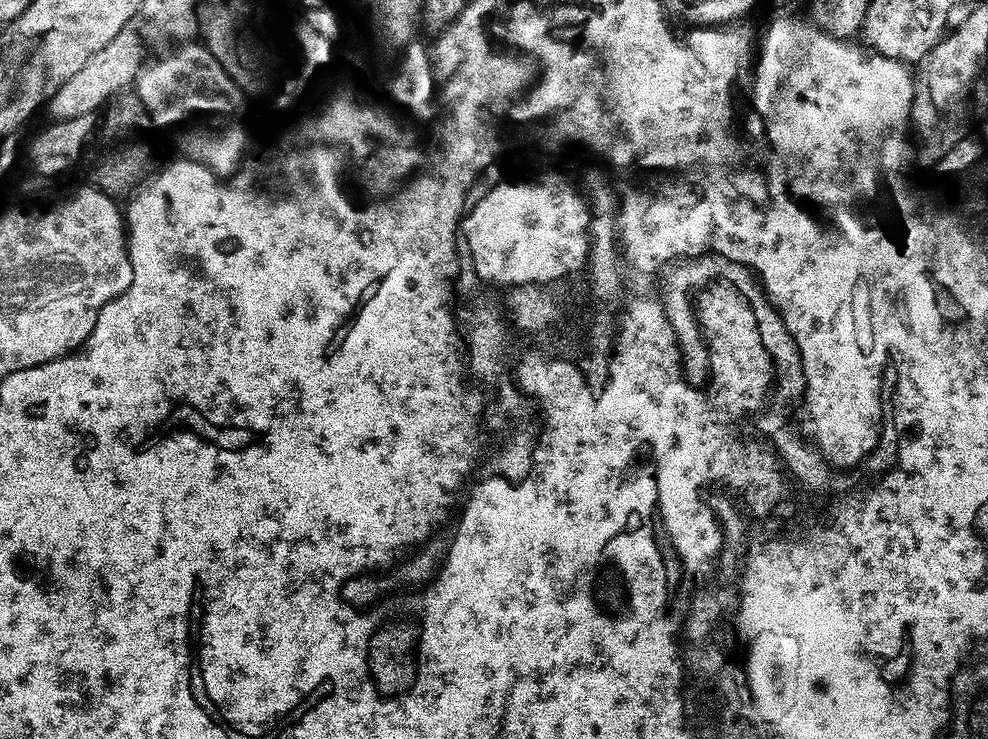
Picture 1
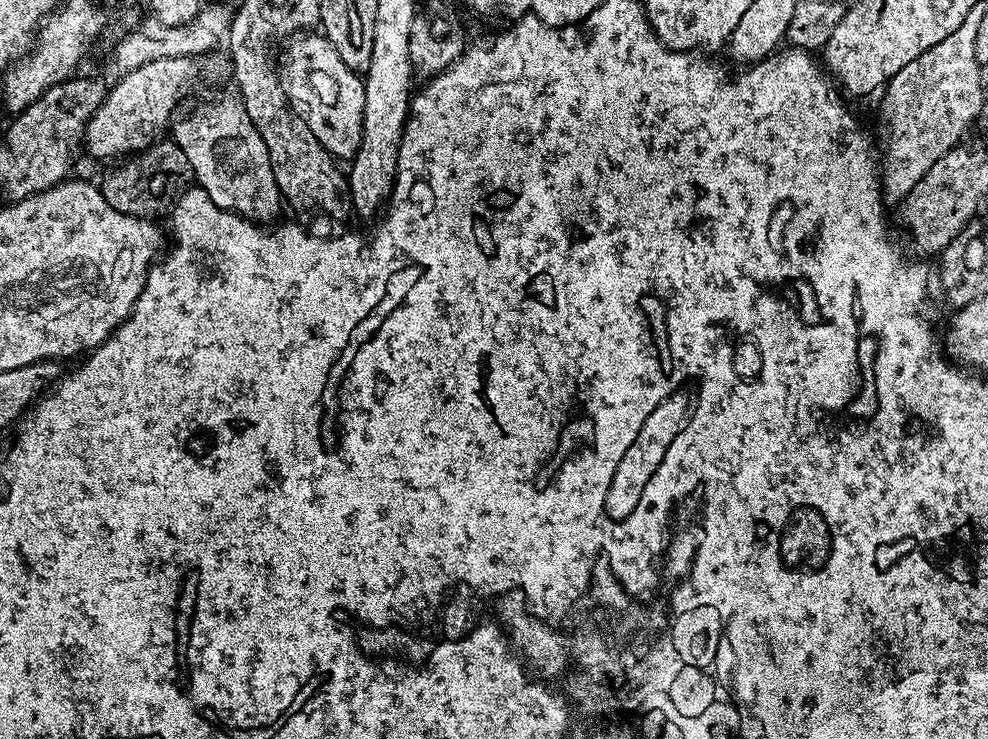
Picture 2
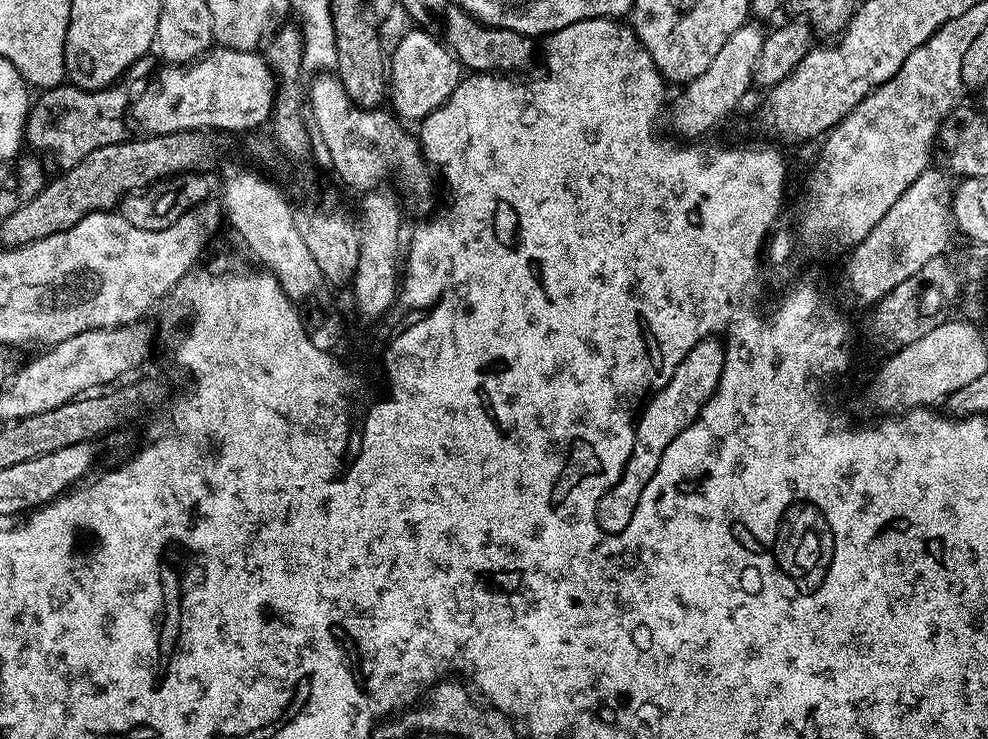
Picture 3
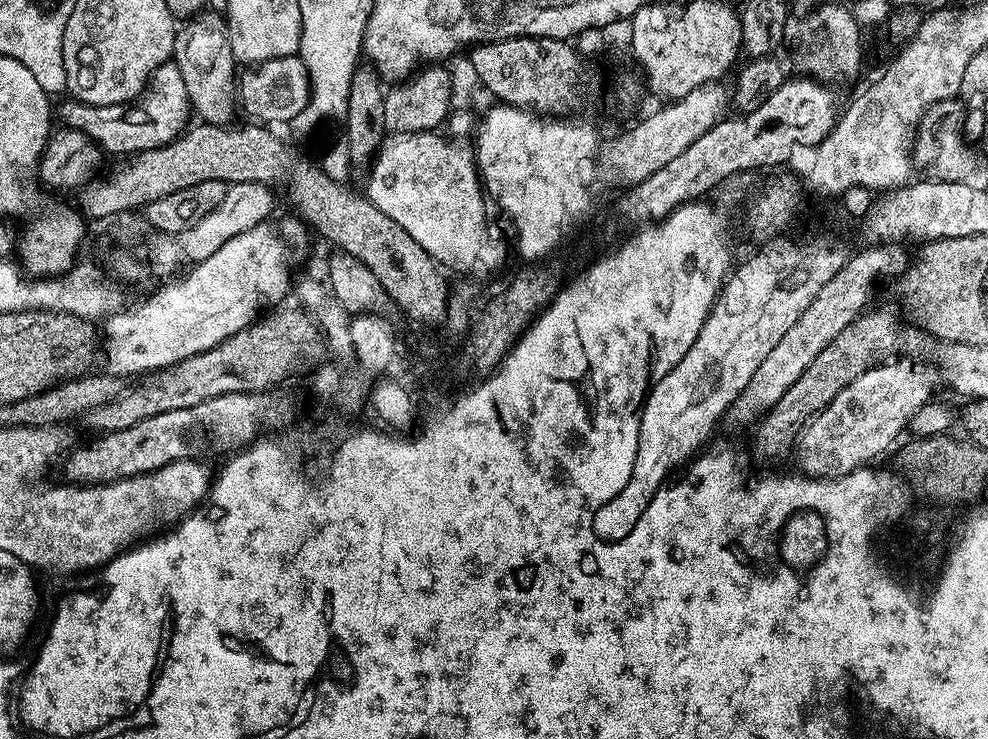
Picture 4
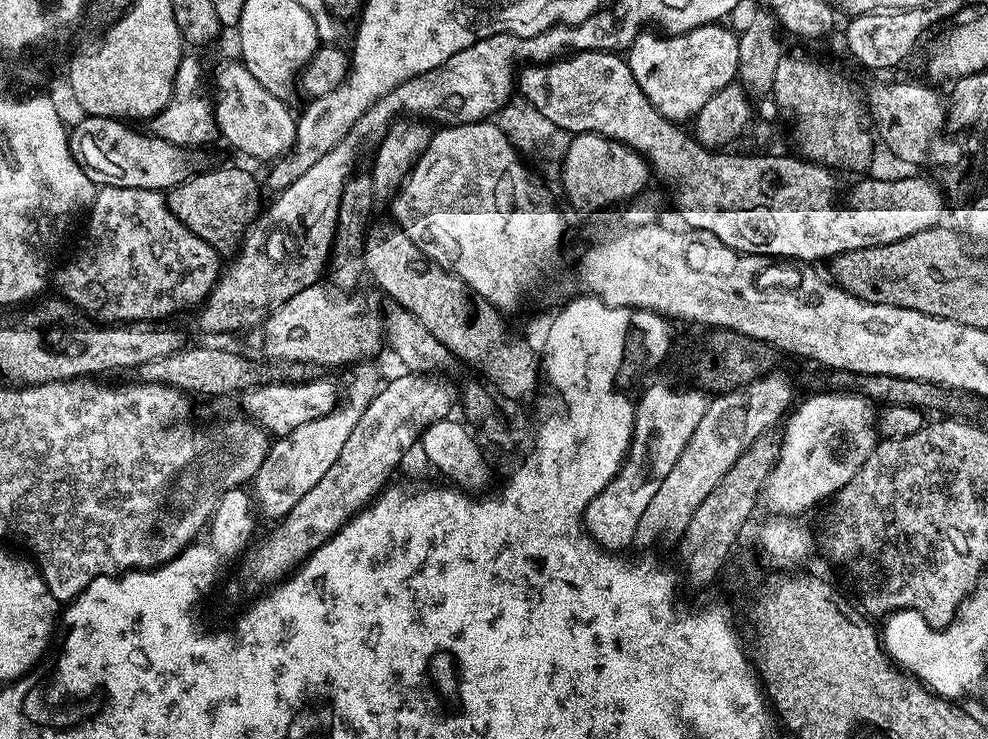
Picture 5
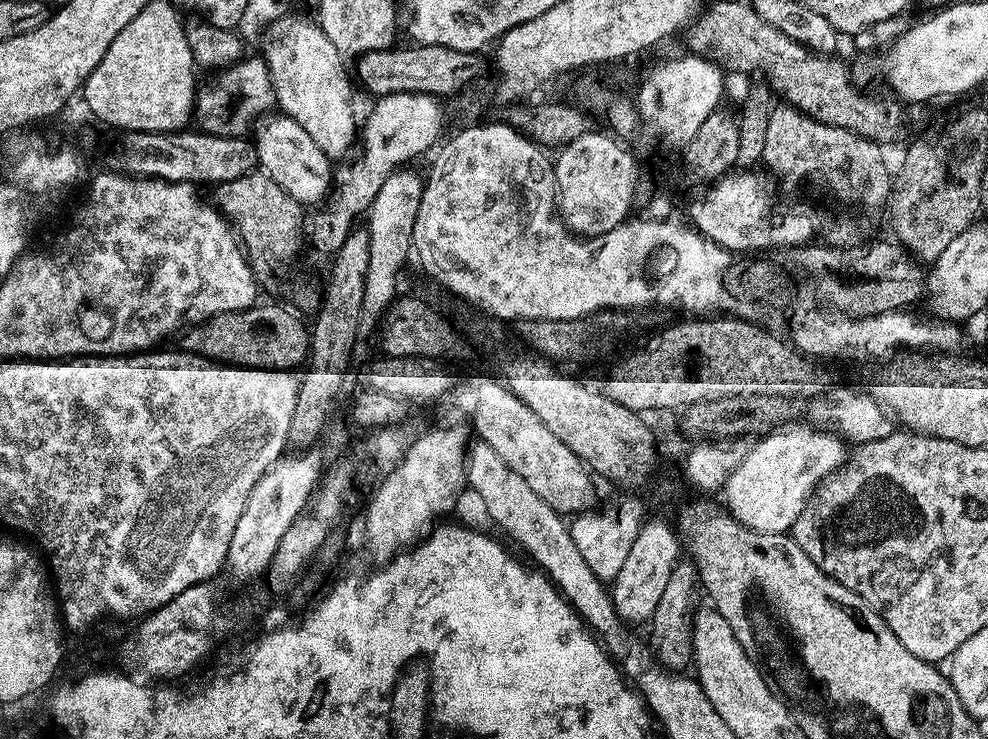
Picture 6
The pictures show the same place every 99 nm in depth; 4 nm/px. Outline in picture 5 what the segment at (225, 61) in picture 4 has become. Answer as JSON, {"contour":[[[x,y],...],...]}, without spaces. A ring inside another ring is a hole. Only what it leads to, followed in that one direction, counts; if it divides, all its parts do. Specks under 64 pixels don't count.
{"contour":[[[233,58],[218,65],[212,76],[212,84],[217,88],[214,113],[223,142],[225,140],[230,147],[256,160],[267,162],[275,161],[285,152],[292,151],[292,143],[296,140],[297,117],[294,112],[292,116],[281,97],[270,94],[270,90],[266,90],[262,82],[250,74],[250,70],[246,70],[244,63]]]}

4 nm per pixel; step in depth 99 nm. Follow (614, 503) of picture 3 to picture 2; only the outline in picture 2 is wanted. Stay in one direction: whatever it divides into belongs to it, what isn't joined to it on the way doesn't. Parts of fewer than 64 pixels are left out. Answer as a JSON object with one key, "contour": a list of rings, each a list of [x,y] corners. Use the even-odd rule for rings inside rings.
{"contour":[[[677,390],[663,399],[650,412],[650,417],[646,418],[642,429],[638,430],[637,437],[634,438],[626,453],[622,454],[622,459],[618,462],[614,478],[611,479],[610,489],[606,492],[606,500],[603,503],[606,514],[611,520],[624,521],[634,512],[638,502],[641,501],[642,494],[645,493],[650,478],[661,465],[666,450],[687,421],[690,412],[690,398],[688,400],[685,394],[685,391]]]}

